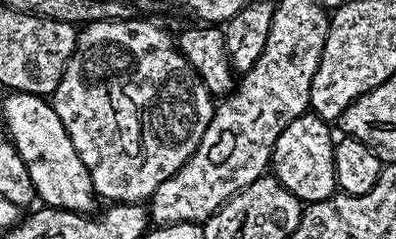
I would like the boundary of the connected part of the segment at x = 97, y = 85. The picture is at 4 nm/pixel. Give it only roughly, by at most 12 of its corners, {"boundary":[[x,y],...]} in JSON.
{"boundary":[[87,23],[50,101],[97,195],[140,204],[213,95],[173,35]]}

